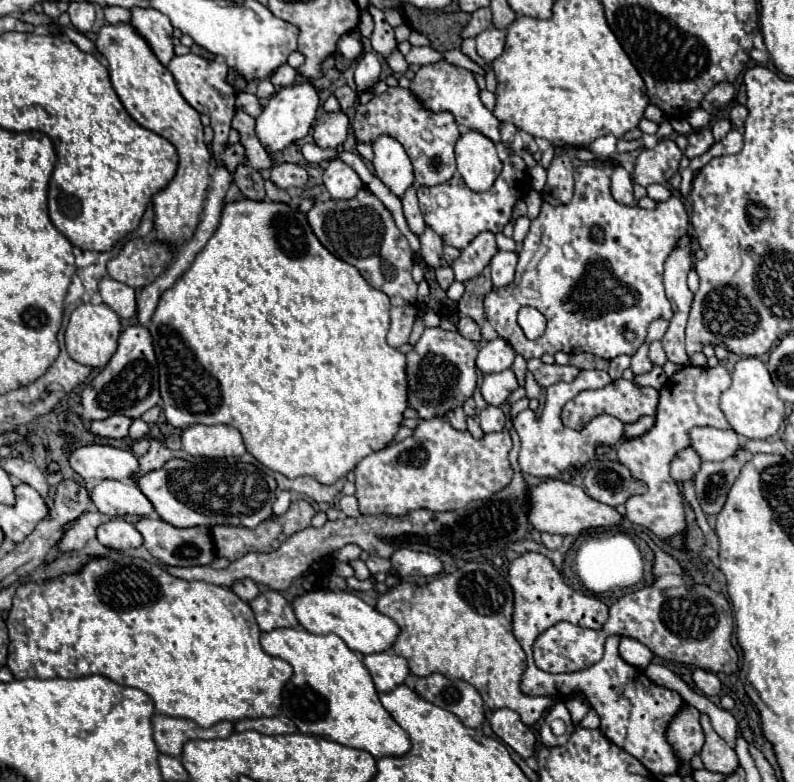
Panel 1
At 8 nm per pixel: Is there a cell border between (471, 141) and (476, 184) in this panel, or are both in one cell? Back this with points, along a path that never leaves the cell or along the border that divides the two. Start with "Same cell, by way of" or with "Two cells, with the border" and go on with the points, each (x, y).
Same cell, by way of (476, 171)

